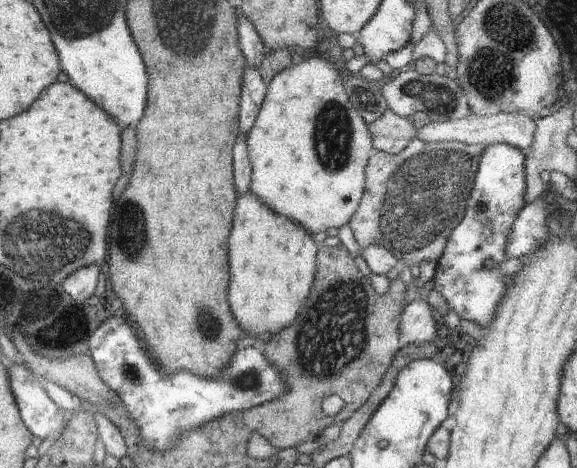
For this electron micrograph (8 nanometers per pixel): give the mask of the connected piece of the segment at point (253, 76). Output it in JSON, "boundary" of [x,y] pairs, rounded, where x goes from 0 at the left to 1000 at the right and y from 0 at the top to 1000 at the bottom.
{"boundary":[[[425,137],[414,222],[412,282],[416,288],[426,288],[428,295],[428,282],[442,263],[461,199],[463,179],[456,173],[447,143]]]}

